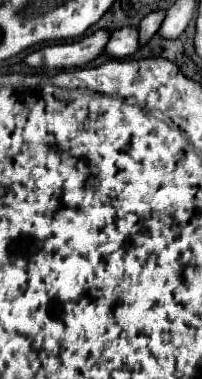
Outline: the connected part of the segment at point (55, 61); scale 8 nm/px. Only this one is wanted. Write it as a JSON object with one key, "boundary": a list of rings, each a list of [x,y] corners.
{"boundary":[[[99,29],[89,37],[83,37],[75,43],[59,43],[59,45],[47,45],[39,51],[33,51],[25,57],[25,63],[31,67],[47,67],[47,69],[75,69],[83,67],[89,61],[93,61],[97,55],[105,51],[105,45],[109,43],[111,29]]]}

